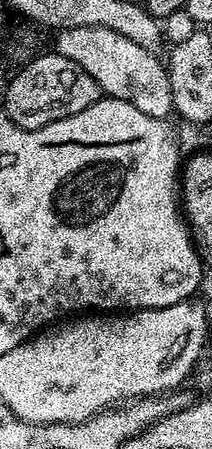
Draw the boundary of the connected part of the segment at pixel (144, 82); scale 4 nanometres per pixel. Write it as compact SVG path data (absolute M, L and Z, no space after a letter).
M69 26L57 34L60 35L56 38L55 53L86 68L107 97L126 100L126 104L134 104L138 112L146 112L151 118L167 119L173 113L172 89L165 63L161 59L159 62L153 51L142 48L140 42L101 26Z

